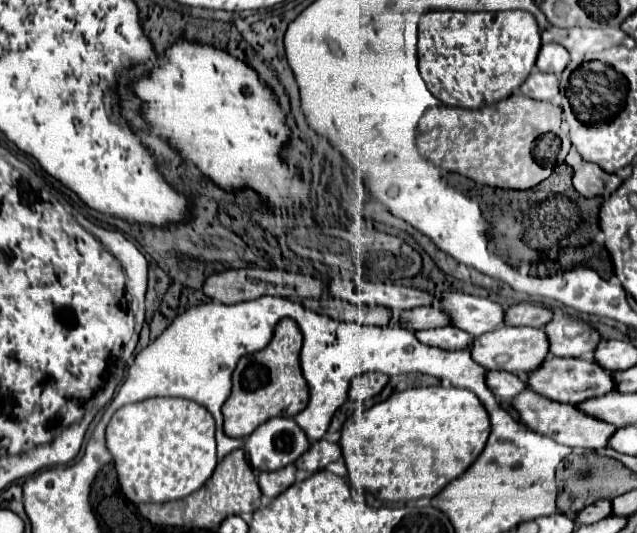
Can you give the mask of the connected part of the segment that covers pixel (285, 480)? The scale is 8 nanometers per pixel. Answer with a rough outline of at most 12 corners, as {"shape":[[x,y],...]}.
{"shape":[[295,465],[259,473],[259,487],[275,499],[295,483]]}

